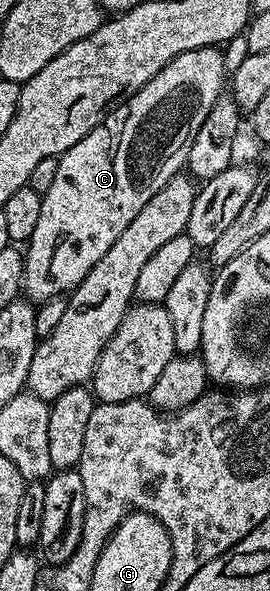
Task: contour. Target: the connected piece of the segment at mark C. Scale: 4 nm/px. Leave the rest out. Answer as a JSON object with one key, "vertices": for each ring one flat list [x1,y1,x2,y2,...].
{"vertices":[[211,47,196,51,184,51,180,55,176,55,176,59,172,59,172,63,168,63,156,76,148,79,148,83,144,83,144,87,140,87,140,91,136,91,131,97,115,105,96,128,88,131,88,135,84,135,84,139,80,139,80,143,68,147,68,151,64,151,58,158,56,176,52,178,52,187,48,187,48,191,42,194,40,219,36,223,36,231,32,231,30,240,24,249,24,293,31,302,41,303,53,297,73,293,74,288,84,279,84,275,88,275,88,271,92,271,92,267,96,267,96,263,100,263,104,251,108,251,108,247,112,247,112,243,116,243,116,239,120,239,124,227,128,227,128,223,132,223,132,219,136,219,136,215,140,215,144,203,148,203,148,199,152,199,152,195,156,195,156,191,160,191,160,187,164,187,164,183,168,183,186,169,186,160,192,151,192,139,196,139,196,131,200,131,204,119,208,119,208,111,212,111,216,99,223,96,224,86,228,81,228,65,226,69,226,61,222,58,222,52,221,48]]}

